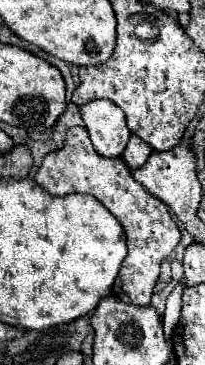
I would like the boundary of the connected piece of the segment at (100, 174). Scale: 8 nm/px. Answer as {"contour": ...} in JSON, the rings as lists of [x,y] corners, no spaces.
{"contour":[[[86,127],[68,129],[68,133],[64,135],[64,147],[58,149],[58,151],[48,153],[42,159],[42,165],[38,167],[34,179],[42,189],[46,189],[52,195],[62,197],[62,195],[70,195],[70,193],[88,193],[88,195],[96,197],[102,205],[106,205],[106,209],[124,227],[124,233],[126,233],[126,239],[128,239],[128,255],[126,255],[126,259],[124,259],[124,263],[120,267],[120,273],[118,273],[122,293],[134,305],[150,305],[152,289],[154,289],[154,285],[158,281],[158,275],[160,275],[160,263],[162,263],[162,259],[166,259],[176,249],[176,245],[178,245],[178,241],[182,237],[180,227],[176,225],[176,221],[168,213],[168,207],[162,201],[158,201],[154,195],[150,195],[138,181],[134,181],[130,169],[126,167],[126,163],[120,157],[102,157],[102,155],[98,155],[94,151],[94,147],[92,147],[92,141],[88,137]]]}

